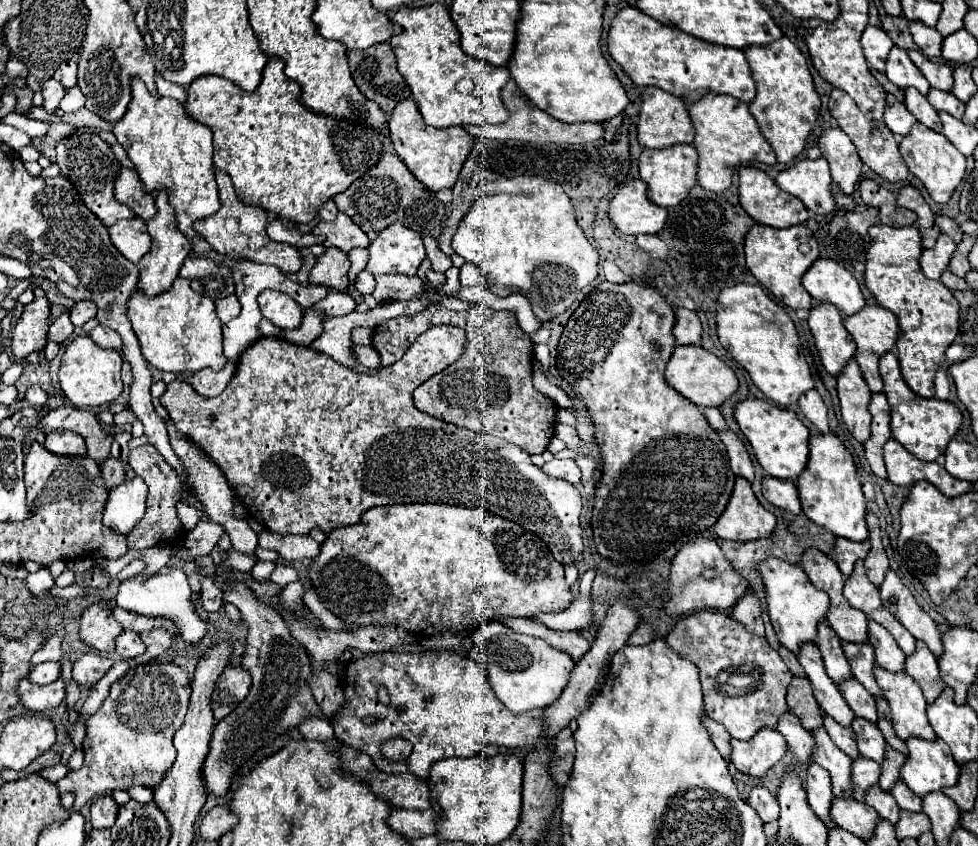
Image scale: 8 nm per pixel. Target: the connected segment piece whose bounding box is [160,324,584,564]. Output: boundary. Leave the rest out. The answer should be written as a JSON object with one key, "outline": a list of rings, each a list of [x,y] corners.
{"outline":[[[438,324],[438,326],[428,328],[424,334],[420,334],[420,338],[406,350],[406,354],[398,362],[384,366],[384,368],[378,368],[372,374],[358,374],[356,370],[334,362],[334,358],[330,358],[328,354],[318,352],[310,346],[298,346],[298,344],[292,344],[292,342],[276,338],[276,336],[262,336],[260,340],[256,340],[254,344],[250,344],[242,352],[242,356],[238,358],[238,368],[236,368],[232,380],[228,382],[226,390],[220,396],[204,398],[192,388],[192,384],[184,382],[184,380],[174,380],[174,382],[166,384],[166,392],[162,394],[160,402],[168,410],[168,416],[172,418],[178,432],[182,432],[182,436],[192,440],[200,452],[204,452],[214,464],[218,464],[218,468],[226,476],[228,484],[232,486],[234,496],[246,508],[248,516],[278,536],[290,536],[290,534],[306,536],[312,528],[320,528],[320,530],[330,532],[330,530],[340,528],[340,526],[350,526],[350,524],[360,522],[360,516],[374,506],[442,502],[442,504],[456,504],[456,506],[478,506],[478,508],[484,508],[484,510],[488,510],[496,516],[502,516],[506,520],[514,520],[516,524],[520,524],[526,530],[540,536],[560,564],[572,564],[572,562],[582,560],[582,552],[584,552],[582,528],[580,528],[582,498],[580,498],[580,492],[570,482],[566,482],[562,478],[548,476],[540,466],[532,464],[530,454],[526,454],[522,448],[518,448],[518,446],[514,446],[502,438],[496,438],[496,436],[486,434],[486,432],[472,432],[468,428],[458,428],[454,424],[446,424],[444,420],[438,420],[438,418],[428,416],[428,414],[414,408],[412,388],[418,388],[424,380],[428,380],[436,372],[442,372],[452,362],[456,362],[462,356],[464,346],[466,346],[466,332],[462,328],[452,326],[452,324]]]}

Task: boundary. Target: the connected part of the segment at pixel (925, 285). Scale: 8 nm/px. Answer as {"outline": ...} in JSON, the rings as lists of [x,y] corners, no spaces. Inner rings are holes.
{"outline":[[[874,224],[870,228],[870,248],[866,258],[864,280],[880,306],[898,316],[900,338],[896,352],[906,384],[922,398],[934,396],[934,374],[940,368],[946,348],[958,334],[960,306],[954,294],[936,280],[928,280],[920,268],[922,238],[916,226],[896,228],[886,224]]]}

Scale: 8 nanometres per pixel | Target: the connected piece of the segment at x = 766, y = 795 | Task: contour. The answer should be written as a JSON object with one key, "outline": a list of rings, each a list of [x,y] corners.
{"outline":[[[764,786],[752,788],[748,796],[748,804],[758,812],[762,822],[774,822],[780,816],[780,806],[776,802],[776,796],[772,796],[770,790]]]}

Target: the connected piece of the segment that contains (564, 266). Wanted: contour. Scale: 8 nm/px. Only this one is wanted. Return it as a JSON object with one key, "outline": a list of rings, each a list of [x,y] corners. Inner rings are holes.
{"outline":[[[528,174],[500,178],[486,184],[484,196],[478,198],[470,206],[468,214],[460,220],[458,230],[452,238],[452,250],[460,254],[466,262],[478,266],[484,282],[497,296],[524,294],[532,302],[534,314],[542,322],[566,312],[576,300],[576,294],[598,276],[598,252],[578,226],[572,200],[566,198],[566,192],[560,184]]]}

